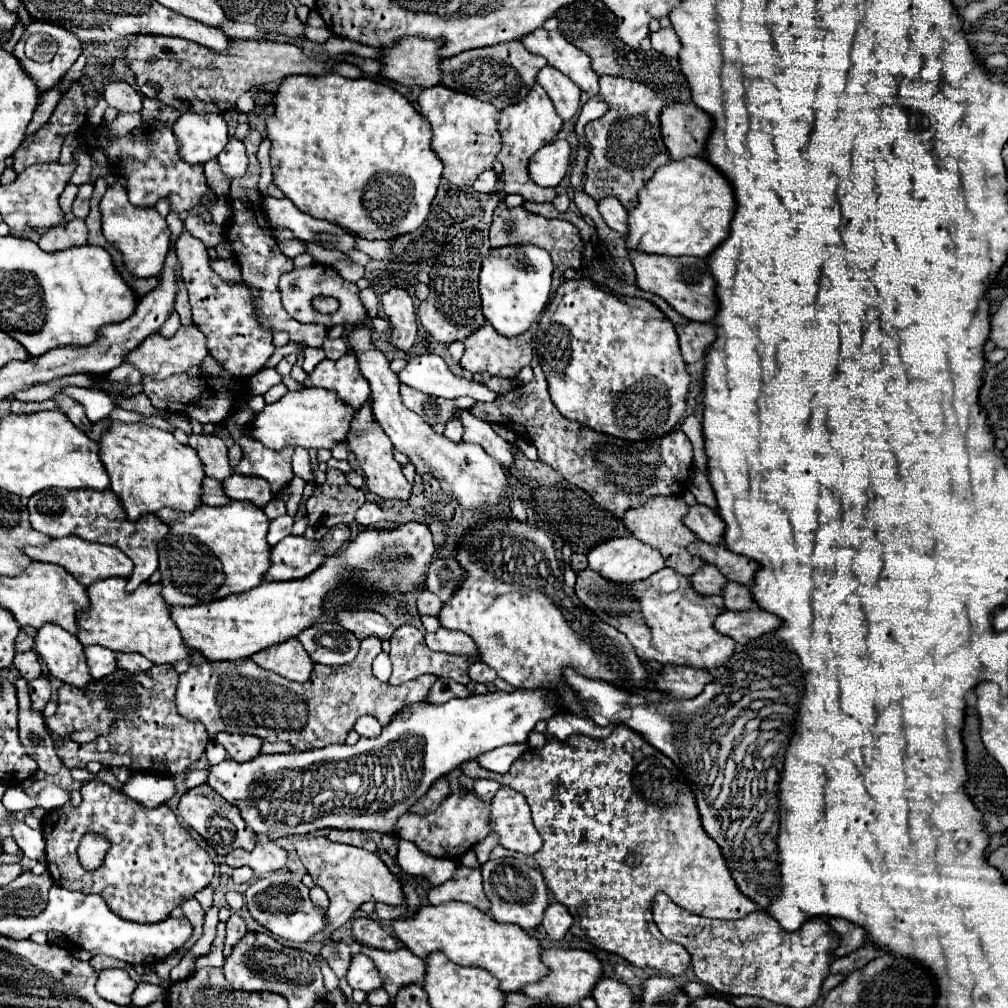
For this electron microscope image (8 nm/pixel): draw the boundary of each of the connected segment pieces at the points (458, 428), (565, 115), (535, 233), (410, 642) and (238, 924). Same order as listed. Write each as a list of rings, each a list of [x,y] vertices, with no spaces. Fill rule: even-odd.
[[[451,418],[451,420],[445,424],[443,436],[447,436],[447,438],[453,440],[453,442],[459,442],[459,440],[461,440],[461,434],[463,434],[463,422],[459,422],[459,418]]]
[[[545,66],[545,68],[541,68],[541,72],[537,76],[537,82],[545,88],[551,102],[557,108],[557,114],[563,120],[571,120],[579,112],[581,90],[563,72],[555,70],[553,66]]]
[[[499,204],[493,212],[493,222],[491,222],[491,228],[489,228],[489,240],[491,240],[491,248],[517,246],[517,244],[535,244],[535,246],[547,250],[553,258],[553,264],[555,264],[553,278],[561,278],[565,270],[569,270],[569,267],[575,267],[574,262],[572,263],[571,260],[582,259],[584,250],[584,241],[582,243],[579,231],[573,224],[569,224],[565,220],[547,220],[543,216],[527,212],[521,206],[519,208],[505,208],[503,204]],[[569,252],[576,254],[570,259],[570,262]]]
[[[411,624],[399,626],[395,630],[395,634],[391,636],[391,650],[389,650],[391,662],[393,662],[393,674],[389,678],[391,684],[403,684],[409,682],[421,674],[435,674],[439,678],[451,678],[459,684],[469,684],[471,678],[467,674],[467,668],[475,662],[475,658],[465,658],[465,656],[453,656],[453,654],[443,654],[443,652],[433,652],[427,648],[427,644],[423,642],[423,634],[421,630],[417,630]]]
[[[231,914],[231,918],[227,920],[227,940],[225,940],[225,950],[223,954],[227,956],[231,952],[231,946],[247,932],[245,920],[239,914]]]

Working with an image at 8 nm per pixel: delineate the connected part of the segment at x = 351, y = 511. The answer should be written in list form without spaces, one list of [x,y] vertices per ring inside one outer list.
[[[327,468],[325,476],[325,484],[307,500],[307,538],[323,538],[329,528],[353,522],[355,512],[365,502],[363,490],[351,488],[341,470]]]

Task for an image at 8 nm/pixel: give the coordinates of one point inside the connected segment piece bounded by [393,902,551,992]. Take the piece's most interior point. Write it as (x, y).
(469, 937)

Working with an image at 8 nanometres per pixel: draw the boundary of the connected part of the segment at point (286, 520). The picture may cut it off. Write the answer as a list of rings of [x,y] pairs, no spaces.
[[[283,514],[275,520],[271,520],[271,526],[269,526],[269,534],[267,534],[267,542],[269,546],[275,546],[279,540],[283,540],[287,534],[291,534],[291,528],[293,528],[293,518],[289,514]]]

